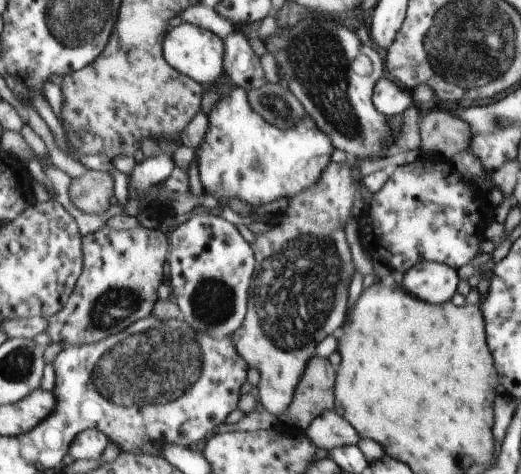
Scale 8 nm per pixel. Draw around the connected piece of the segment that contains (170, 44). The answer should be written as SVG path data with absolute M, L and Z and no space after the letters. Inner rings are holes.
M182 22L173 27L165 37L165 58L179 72L198 80L201 84L213 84L224 73L225 41L209 29Z

